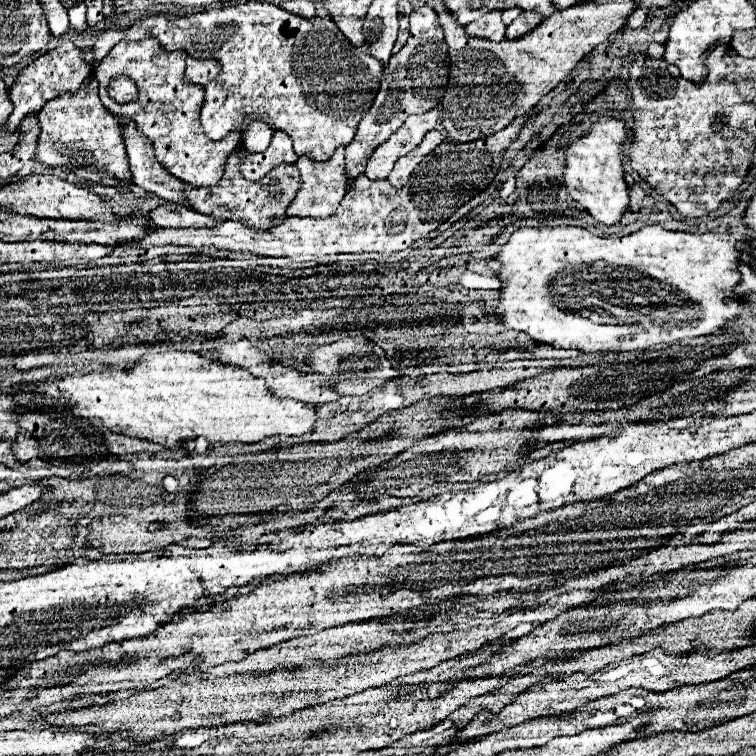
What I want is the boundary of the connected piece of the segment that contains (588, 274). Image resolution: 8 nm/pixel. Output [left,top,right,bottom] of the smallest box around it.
[497,226,751,352]

